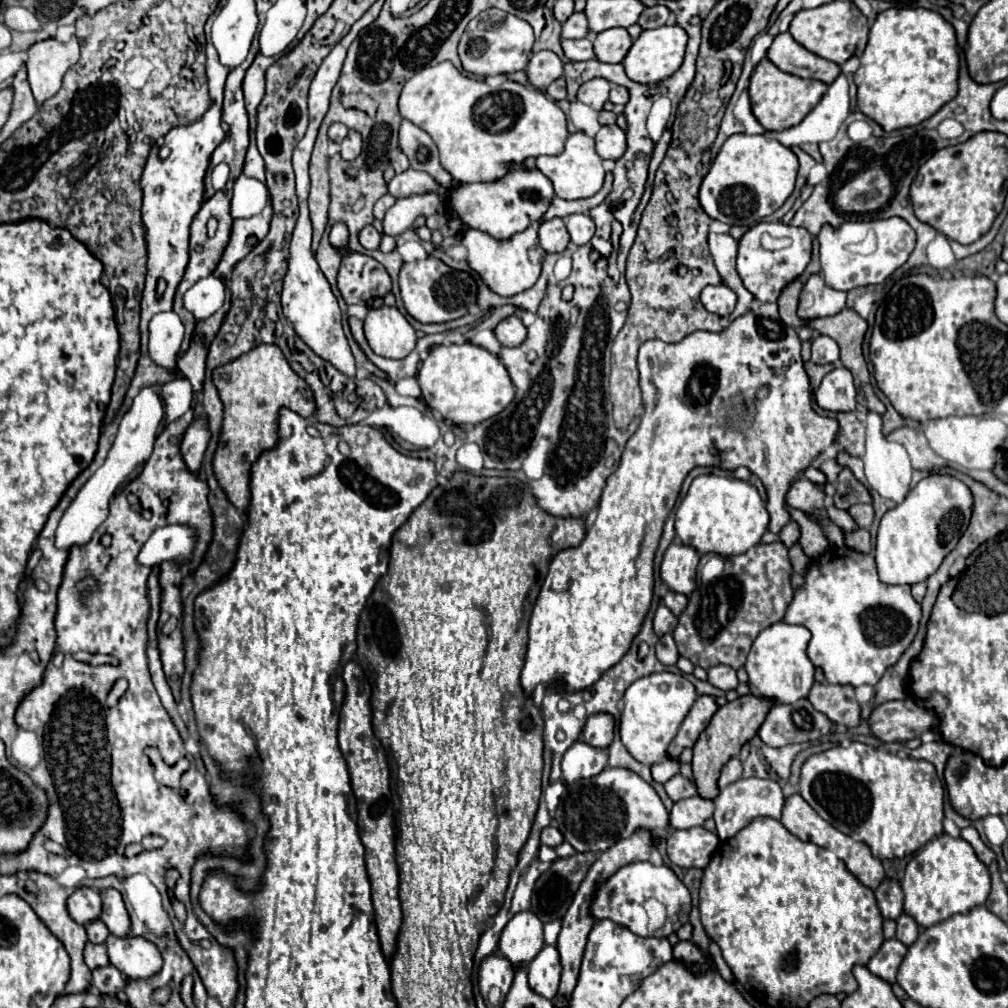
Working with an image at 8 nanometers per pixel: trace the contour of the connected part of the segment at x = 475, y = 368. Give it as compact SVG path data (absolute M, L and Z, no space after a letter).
M469 342L435 346L421 364L417 378L425 404L453 424L481 424L491 418L493 412L501 412L511 404L515 396L515 386L505 364L485 348Z

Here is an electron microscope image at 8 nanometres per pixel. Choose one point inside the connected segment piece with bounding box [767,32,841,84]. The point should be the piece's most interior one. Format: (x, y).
(788, 55)

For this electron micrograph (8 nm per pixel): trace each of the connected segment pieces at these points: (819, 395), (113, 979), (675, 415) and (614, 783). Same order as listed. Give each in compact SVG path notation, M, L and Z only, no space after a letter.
M843 366L831 370L817 388L815 400L823 410L833 410L833 412L853 410L857 402L855 402L855 386L851 372Z
M109 964L93 970L93 984L101 994L117 994L125 988L125 976L113 964Z
M765 302L761 304L757 310L749 310L747 314L739 316L737 320L733 320L729 324L729 328L725 328L723 332L693 332L687 338L683 338L677 344L665 344L661 340L649 340L639 348L639 374L641 374L641 390L643 390L643 404L645 404L645 414L641 416L639 428L637 432L629 438L621 464L619 468L609 476L607 486L601 494L601 502L599 502L599 512L597 512L597 520L591 526L591 530L587 532L587 536L583 538L583 542L577 548L569 548L559 552L549 568L549 574L545 578L545 584L541 588L541 594L537 598L537 604L533 608L533 616L531 616L531 626L529 626L529 646L527 646L527 658L525 658L525 668L521 674L521 684L527 690L527 694L531 694L535 690L535 686L539 682L543 684L551 684L555 680L565 682L565 690L585 690L591 688L599 676L609 670L611 666L615 666L623 654L629 650L633 638L637 636L645 614L651 606L651 596L653 596L653 556L663 532L663 524L667 514L671 512L671 508L675 506L675 500L679 496L683 478L695 468L695 466L723 466L727 470L735 470L739 466L747 466L753 474L757 474L769 494L767 500L767 508L771 510L781 510L775 514L781 516L771 516L769 520L769 530L771 532L779 532L789 520L789 512L785 510L787 506L787 492L791 488L791 484L797 480L797 476L801 472L805 472L811 462L821 456L831 444L835 444L837 432L839 432L839 422L835 418L827 418L827 416L819 416L813 408L811 408L811 400L809 400L809 378L807 372L803 368L803 360L801 360L801 340L797 336L797 330L783 324L779 314L777 314L777 304L775 302Z
M607 766L593 778L567 784L555 812L555 824L577 852L595 852L599 856L611 848L611 844L631 836L637 828L661 830L667 828L669 822L667 810L651 784L631 770Z

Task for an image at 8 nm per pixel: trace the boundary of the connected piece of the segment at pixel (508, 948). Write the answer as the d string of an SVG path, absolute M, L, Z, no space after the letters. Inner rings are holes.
M517 912L503 928L499 940L499 952L513 962L513 966L529 964L543 948L543 922L535 912Z

